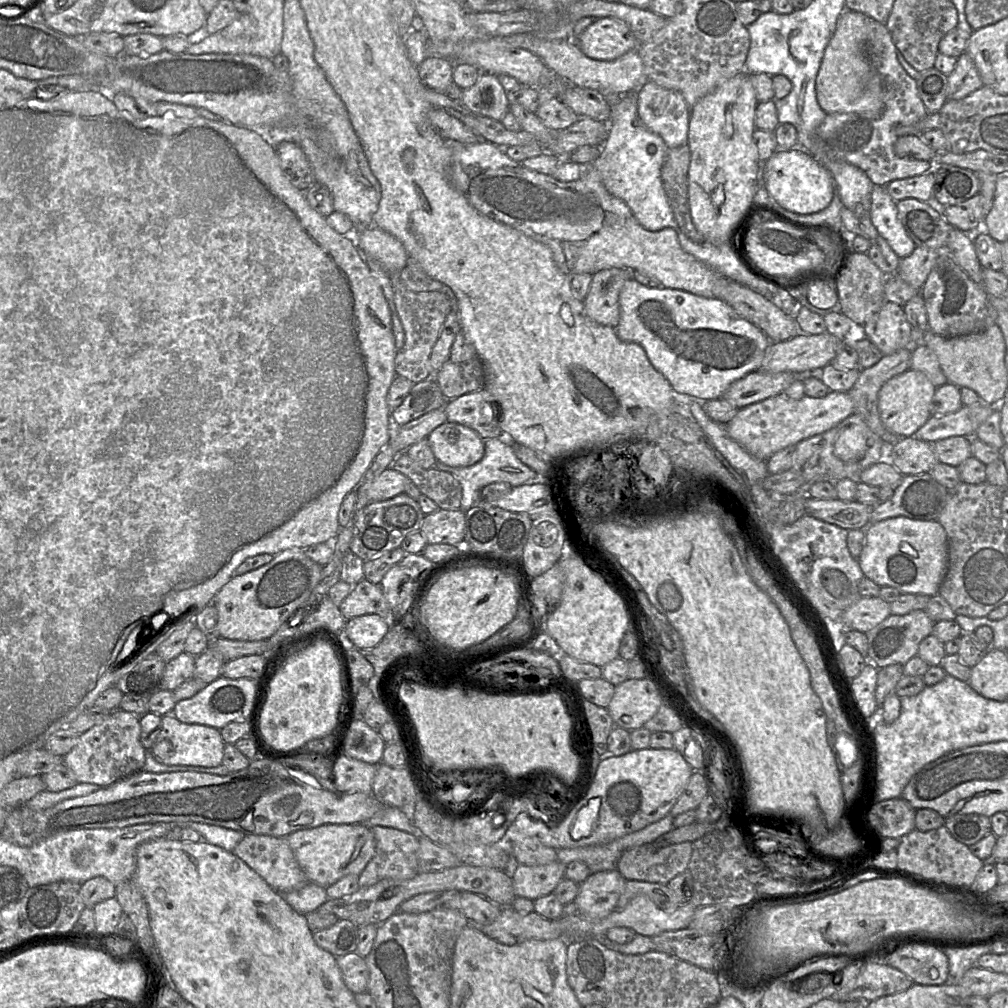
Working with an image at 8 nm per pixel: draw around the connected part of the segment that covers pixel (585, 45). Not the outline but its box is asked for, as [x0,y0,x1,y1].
[577,17,638,61]

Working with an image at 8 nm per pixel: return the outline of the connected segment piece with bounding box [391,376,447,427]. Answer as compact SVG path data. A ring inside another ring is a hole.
M434 377L418 382L403 402L391 411L393 427L399 427L415 420L430 411L444 407L445 399Z

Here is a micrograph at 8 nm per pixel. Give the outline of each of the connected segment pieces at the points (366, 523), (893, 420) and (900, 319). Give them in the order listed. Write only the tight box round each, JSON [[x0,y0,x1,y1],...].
[[350,493,424,561],[878,370,937,437],[863,302,912,356]]

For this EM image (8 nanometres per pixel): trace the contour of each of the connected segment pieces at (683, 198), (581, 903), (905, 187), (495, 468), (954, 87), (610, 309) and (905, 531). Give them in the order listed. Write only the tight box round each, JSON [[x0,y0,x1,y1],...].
[[661,144,703,244],[574,869,626,917],[885,170,935,202],[435,438,544,512],[947,51,984,100],[584,268,633,328],[859,516,948,596]]

